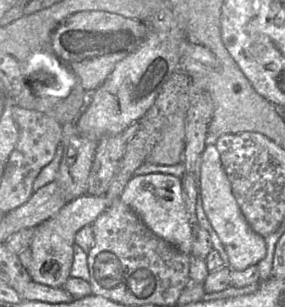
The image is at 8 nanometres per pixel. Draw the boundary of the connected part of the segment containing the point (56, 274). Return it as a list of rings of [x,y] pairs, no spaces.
[[[86,193],[70,201],[54,216],[39,224],[30,246],[32,261],[26,268],[32,280],[52,287],[63,287],[71,276],[76,233],[84,226],[92,225],[110,205],[111,202],[107,204],[104,196]]]

